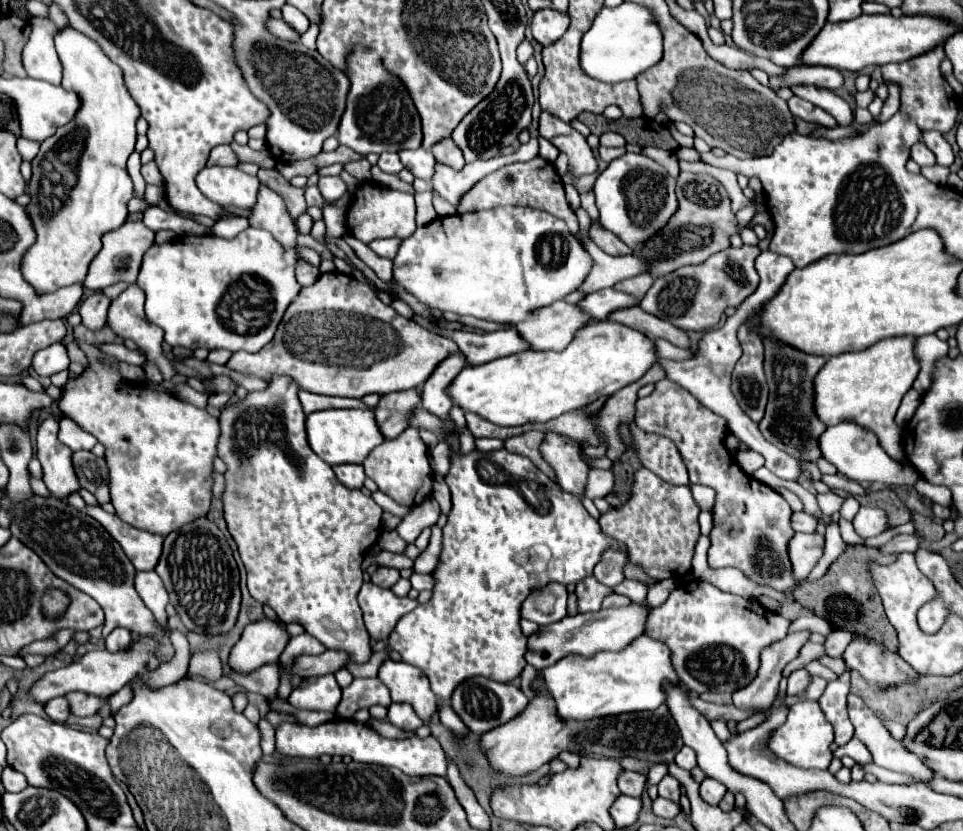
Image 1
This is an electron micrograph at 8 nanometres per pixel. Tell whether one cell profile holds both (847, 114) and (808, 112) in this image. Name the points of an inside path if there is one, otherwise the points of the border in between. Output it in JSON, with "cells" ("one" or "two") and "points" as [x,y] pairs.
{"cells":"two","points":[[794,95],[807,100],[807,102],[811,102],[811,104],[831,114],[837,121],[837,125]]}

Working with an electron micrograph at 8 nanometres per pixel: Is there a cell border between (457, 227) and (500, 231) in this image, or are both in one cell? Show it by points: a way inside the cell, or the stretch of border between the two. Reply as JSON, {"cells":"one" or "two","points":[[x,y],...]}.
{"cells":"one","points":[[479,236]]}

